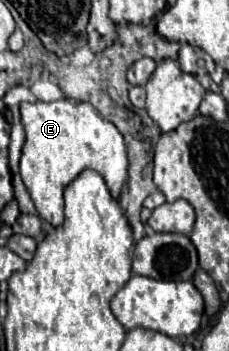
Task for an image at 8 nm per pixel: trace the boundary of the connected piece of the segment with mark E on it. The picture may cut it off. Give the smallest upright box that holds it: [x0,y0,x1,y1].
[20,99,130,227]

